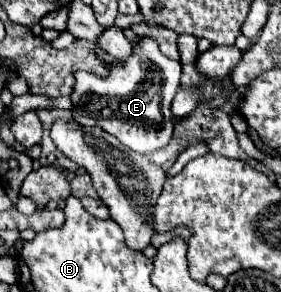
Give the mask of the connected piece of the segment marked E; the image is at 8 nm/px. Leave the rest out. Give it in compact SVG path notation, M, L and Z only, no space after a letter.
M152 37L134 43L134 55L120 65L110 63L110 75L98 77L88 71L74 73L72 117L80 125L96 125L138 153L150 153L170 143L174 123L170 103L180 87L180 61L164 57Z

